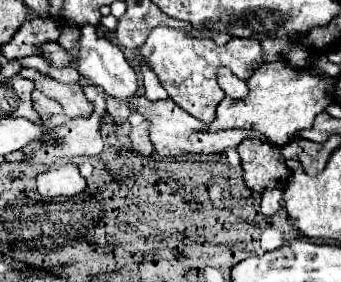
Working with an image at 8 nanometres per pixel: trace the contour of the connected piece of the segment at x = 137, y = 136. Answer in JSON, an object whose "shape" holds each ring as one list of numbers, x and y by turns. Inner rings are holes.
{"shape":[[144,120,142,124,134,126,132,132,130,132,132,150,138,152,138,154,144,154,144,156,152,154,152,142,150,142,150,136,148,136,148,128,150,128,150,122]]}

